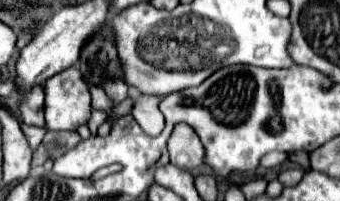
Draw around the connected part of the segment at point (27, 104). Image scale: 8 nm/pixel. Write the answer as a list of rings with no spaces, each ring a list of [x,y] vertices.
[[[33,87],[23,95],[23,100],[19,106],[19,112],[23,123],[35,125],[35,127],[45,127],[43,119],[43,87]]]

